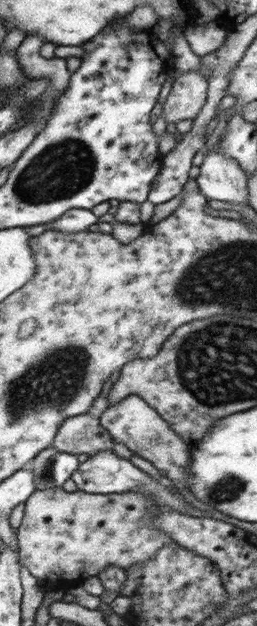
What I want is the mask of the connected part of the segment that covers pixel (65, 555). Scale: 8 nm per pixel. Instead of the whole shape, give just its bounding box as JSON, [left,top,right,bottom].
[16,487,172,587]

